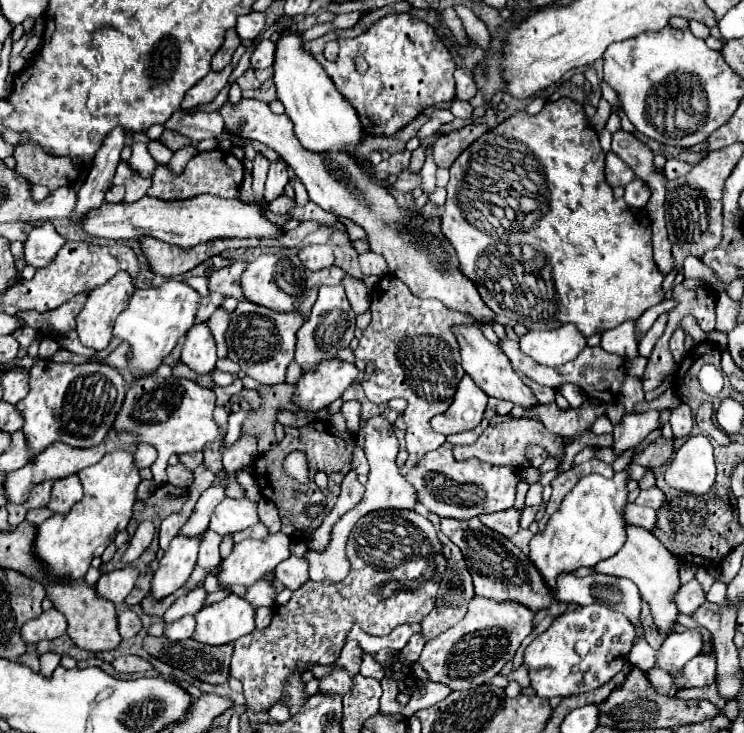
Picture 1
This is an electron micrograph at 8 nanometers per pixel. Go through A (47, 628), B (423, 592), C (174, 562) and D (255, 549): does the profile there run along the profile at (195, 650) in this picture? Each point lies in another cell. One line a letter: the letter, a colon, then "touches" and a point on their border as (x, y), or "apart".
A: apart
B: touches (230, 660)
C: apart
D: apart

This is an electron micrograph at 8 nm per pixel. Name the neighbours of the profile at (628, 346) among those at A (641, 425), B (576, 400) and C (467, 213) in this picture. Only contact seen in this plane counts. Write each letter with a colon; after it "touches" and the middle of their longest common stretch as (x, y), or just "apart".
A: apart
B: apart
C: touches (619, 325)

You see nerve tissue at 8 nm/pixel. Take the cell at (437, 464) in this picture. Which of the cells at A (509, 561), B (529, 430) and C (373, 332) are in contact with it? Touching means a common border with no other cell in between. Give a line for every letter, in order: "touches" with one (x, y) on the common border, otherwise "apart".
A: touches (459, 519)
B: touches (482, 460)
C: touches (423, 455)

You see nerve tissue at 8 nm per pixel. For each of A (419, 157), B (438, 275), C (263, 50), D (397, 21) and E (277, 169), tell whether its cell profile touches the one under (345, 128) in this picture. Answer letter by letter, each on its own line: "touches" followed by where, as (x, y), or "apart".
A: apart
B: touches (303, 145)
C: touches (274, 54)
D: touches (335, 87)
E: apart

